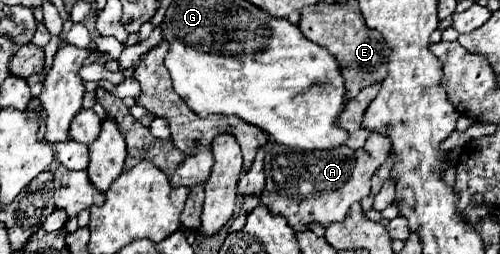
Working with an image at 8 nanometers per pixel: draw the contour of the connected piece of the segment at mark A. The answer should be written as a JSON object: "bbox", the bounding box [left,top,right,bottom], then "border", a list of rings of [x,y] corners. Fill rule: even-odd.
{"bbox":[261,133,391,233],"border":[[[371,133],[359,151],[301,151],[271,141],[265,147],[267,185],[261,193],[261,203],[269,207],[273,215],[285,217],[295,233],[311,229],[313,223],[327,227],[329,223],[343,221],[349,207],[369,195],[371,177],[387,159],[389,149],[391,145],[387,145],[387,139],[379,137],[379,133]]]}

